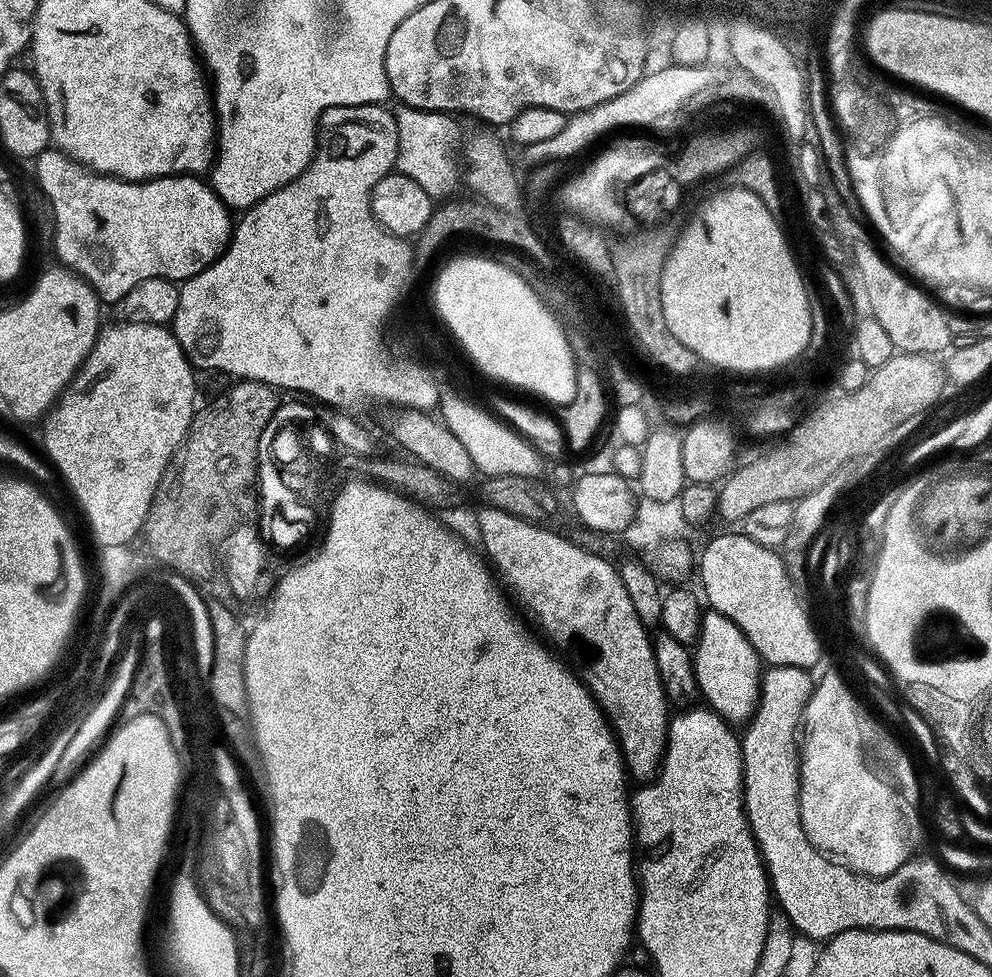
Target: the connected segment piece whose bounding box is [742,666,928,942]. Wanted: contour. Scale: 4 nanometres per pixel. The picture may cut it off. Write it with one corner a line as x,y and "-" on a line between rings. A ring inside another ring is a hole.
772,666
763,673
760,703
756,707
756,715
752,717
747,725
748,730
744,736
742,734
742,751
744,754
744,807
748,813
748,822
752,825
752,834
756,838
757,845
762,853
762,859
766,865
768,879
770,881
771,891
780,899
780,904
784,907
783,915
791,924
793,929
799,930
804,927
808,931
808,936
812,940
820,940
819,942
827,942
832,940
838,934
849,932
855,928
871,928
873,930
903,930
906,932
920,932
924,936
928,936
928,904
924,904
924,896
920,896
920,880
916,880
916,872
920,872
920,858
913,858
905,862
900,869
895,870
892,874
880,879
868,876
860,876
852,871
851,868
843,863
837,862
835,859
829,858
823,852
819,852
810,844
809,838
802,826
802,818
800,817
799,790
800,790
800,774
798,771
798,725
801,723
804,715
804,706
810,699
813,687
814,676
807,668
795,668
794,666
782,666
781,668

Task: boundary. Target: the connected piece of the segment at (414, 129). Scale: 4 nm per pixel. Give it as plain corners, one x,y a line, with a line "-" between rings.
407,106
397,107
394,115
400,139
395,171
418,182
433,200
451,199
457,182
460,182
460,166
457,157
455,160
452,156
452,150
457,151
463,139
461,130
456,128
457,119
447,112
423,111

